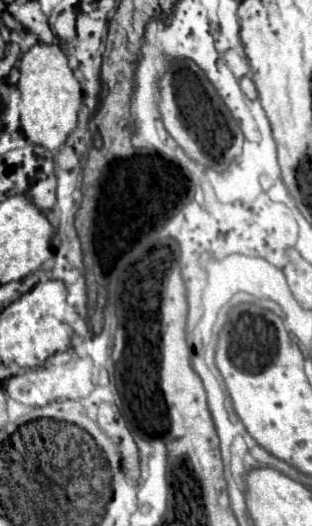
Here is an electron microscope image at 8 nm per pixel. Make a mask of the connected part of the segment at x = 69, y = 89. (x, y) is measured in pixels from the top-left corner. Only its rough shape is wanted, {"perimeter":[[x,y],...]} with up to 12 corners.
{"perimeter":[[60,44],[22,54],[20,130],[56,152],[82,84]]}

